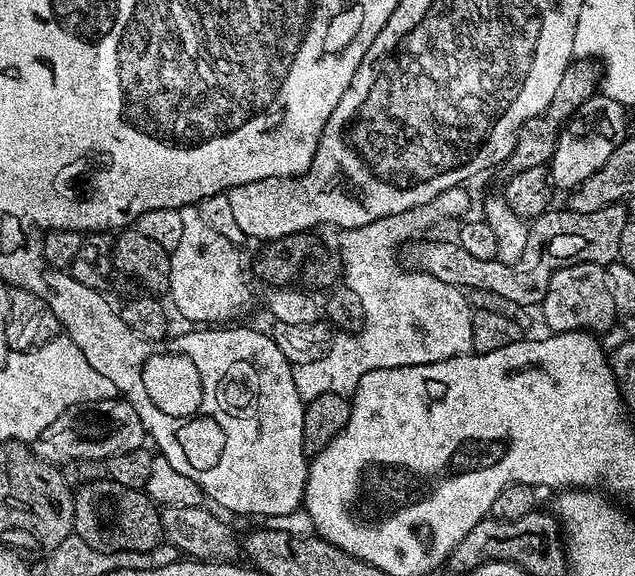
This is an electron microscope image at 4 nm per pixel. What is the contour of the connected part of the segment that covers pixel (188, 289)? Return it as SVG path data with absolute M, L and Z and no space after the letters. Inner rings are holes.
M199 205L180 207L182 216L182 240L178 248L170 251L170 284L167 293L172 294L176 310L192 324L224 324L248 302L248 282L244 279L246 266L240 263L236 246L224 234L219 234L204 219Z

